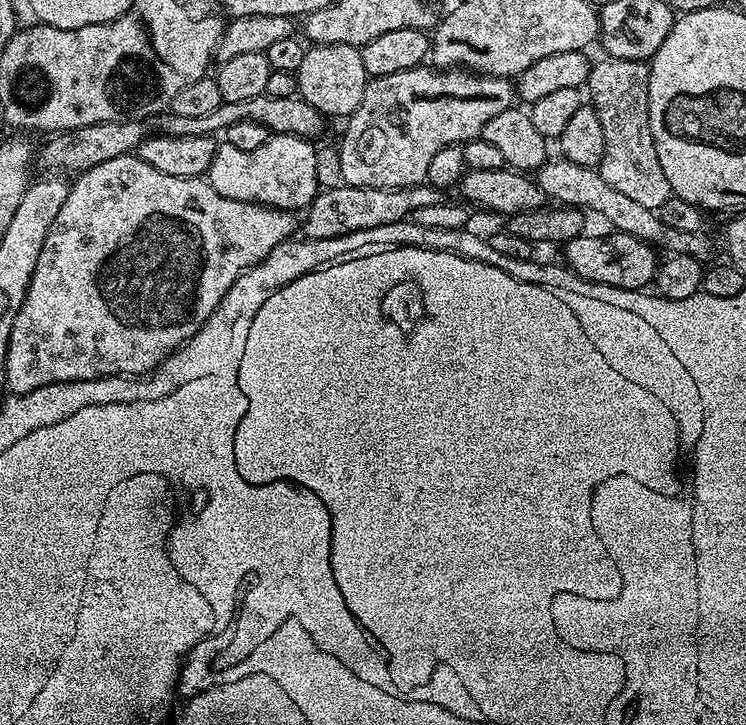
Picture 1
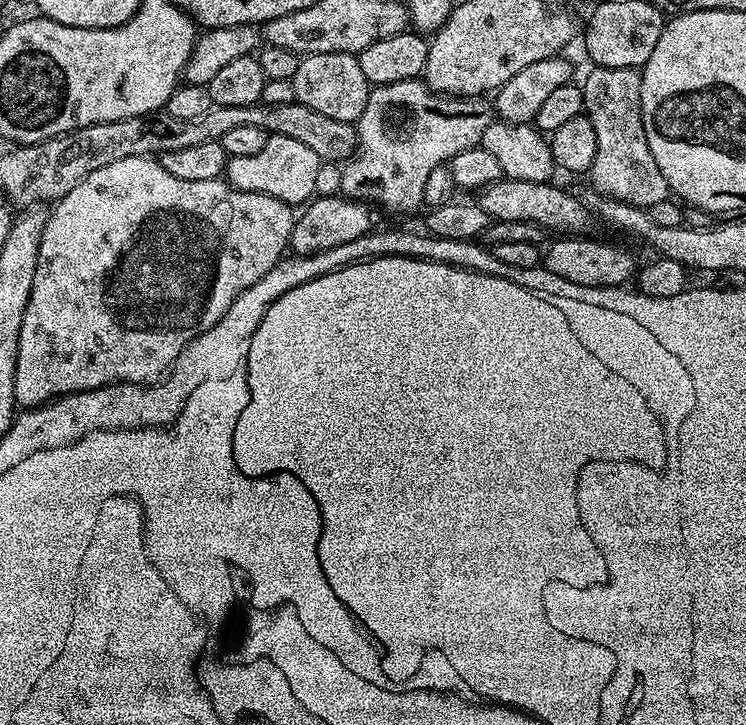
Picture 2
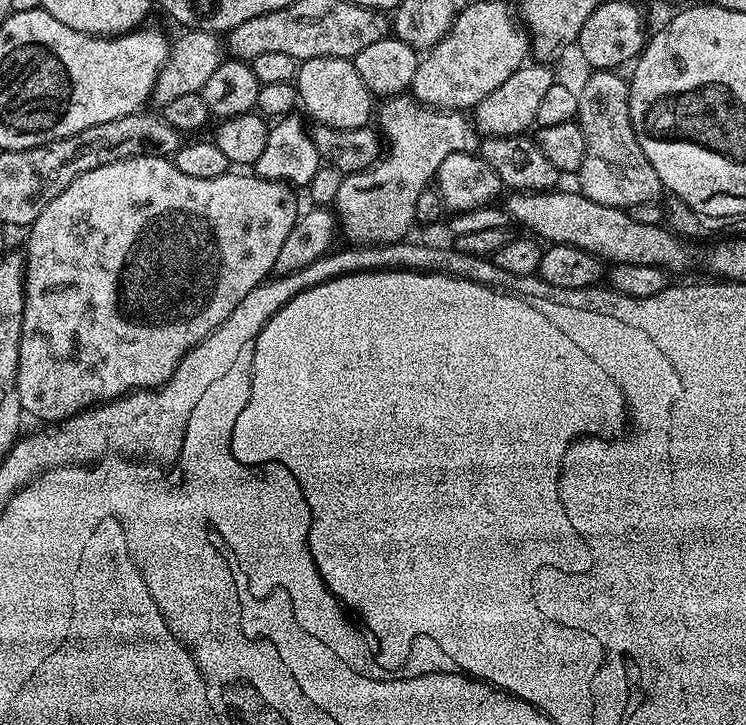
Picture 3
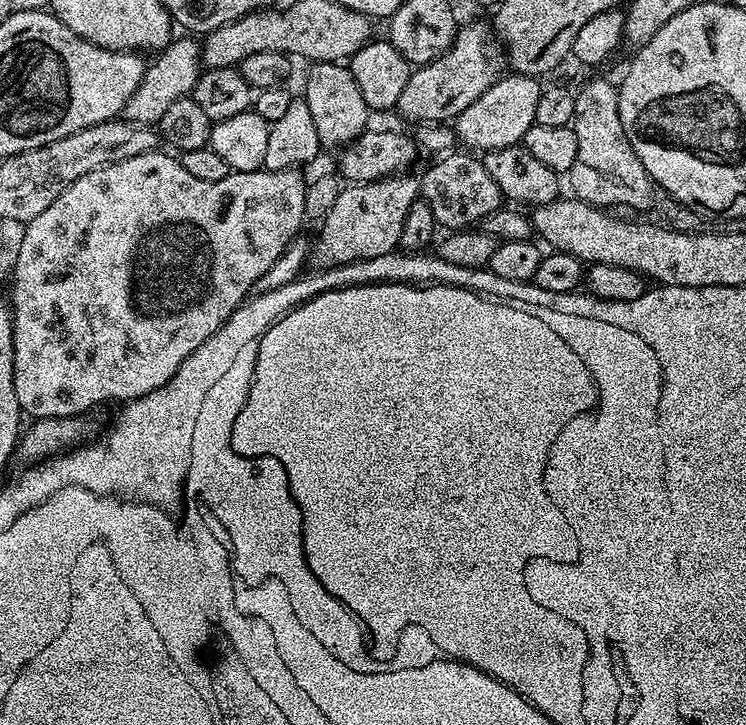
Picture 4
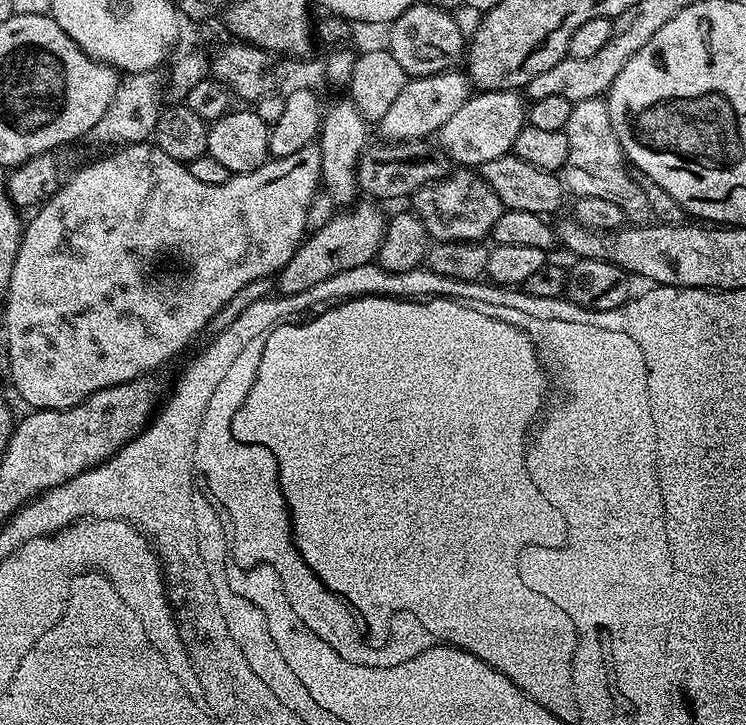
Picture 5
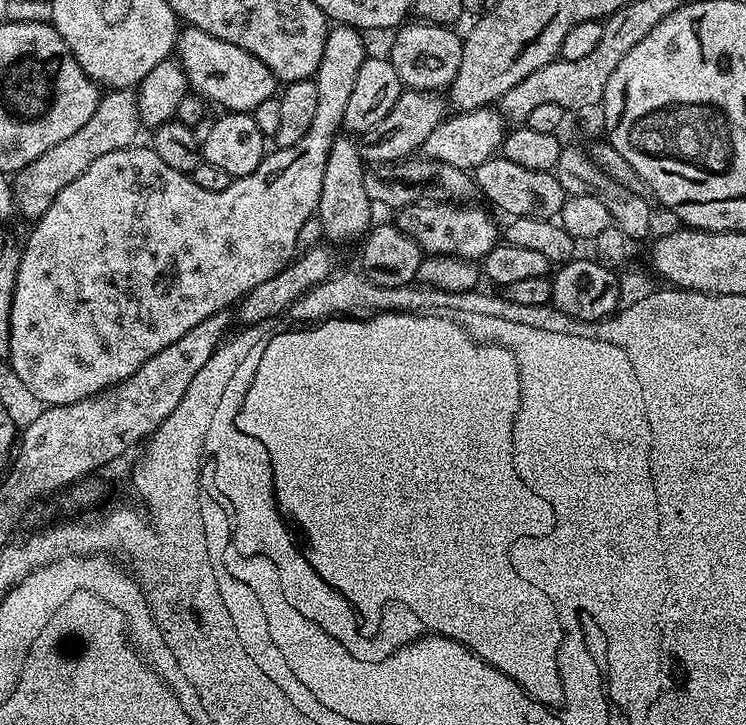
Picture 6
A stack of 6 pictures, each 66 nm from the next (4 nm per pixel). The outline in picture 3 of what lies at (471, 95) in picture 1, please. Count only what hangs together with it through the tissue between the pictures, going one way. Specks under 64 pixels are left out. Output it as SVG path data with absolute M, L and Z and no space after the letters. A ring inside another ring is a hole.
M411 94L389 96L379 105L379 131L383 139L392 145L387 145L386 154L381 155L372 167L361 172L349 172L344 177L342 186L338 186L338 198L334 205L334 212L342 225L342 232L349 236L351 243L356 246L371 246L373 244L398 244L411 230L412 224L417 223L418 197L422 190L426 190L433 183L438 166L446 162L450 154L459 152L476 152L479 149L481 137L471 119L467 120L464 112L445 112L421 104Z

